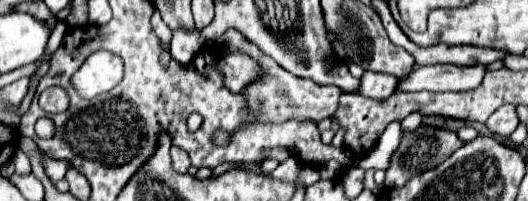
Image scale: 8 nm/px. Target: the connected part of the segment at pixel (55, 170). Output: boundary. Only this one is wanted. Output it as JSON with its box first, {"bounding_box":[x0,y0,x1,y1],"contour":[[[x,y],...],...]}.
{"bounding_box":[44,155,70,183],"contour":[[[44,155],[44,169],[46,169],[46,175],[50,177],[53,183],[63,179],[66,171],[70,169],[70,163],[68,161],[56,161],[56,159],[50,159]]]}

